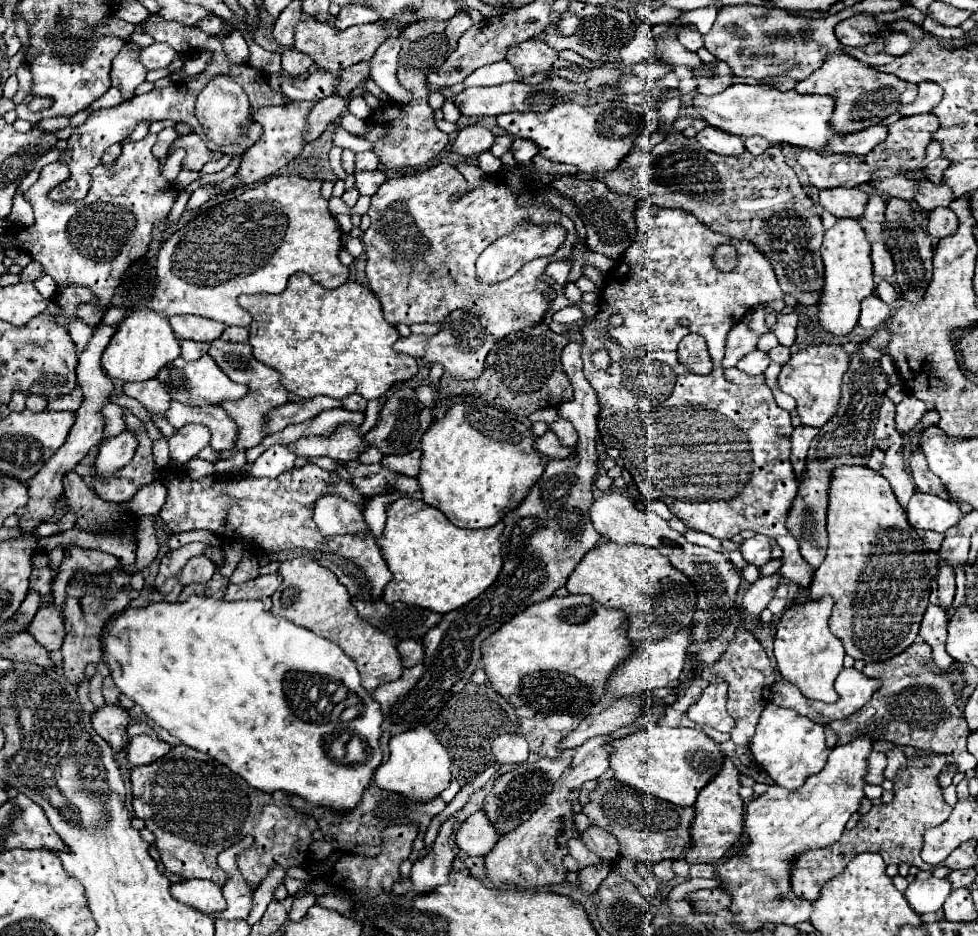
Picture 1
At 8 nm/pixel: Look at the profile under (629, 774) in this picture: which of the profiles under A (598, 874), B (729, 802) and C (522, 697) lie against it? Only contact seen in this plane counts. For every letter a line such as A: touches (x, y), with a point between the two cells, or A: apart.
A: apart
B: touches (709, 782)
C: apart

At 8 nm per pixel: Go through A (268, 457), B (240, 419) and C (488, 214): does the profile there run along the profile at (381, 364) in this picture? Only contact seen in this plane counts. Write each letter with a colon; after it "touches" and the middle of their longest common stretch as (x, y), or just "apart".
A: apart
B: touches (268, 366)
C: touches (380, 306)

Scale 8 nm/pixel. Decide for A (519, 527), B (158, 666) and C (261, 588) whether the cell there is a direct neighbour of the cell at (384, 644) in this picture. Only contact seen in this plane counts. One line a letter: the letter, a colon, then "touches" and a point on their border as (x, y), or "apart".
A: touches (390, 682)
B: touches (328, 640)
C: touches (276, 590)

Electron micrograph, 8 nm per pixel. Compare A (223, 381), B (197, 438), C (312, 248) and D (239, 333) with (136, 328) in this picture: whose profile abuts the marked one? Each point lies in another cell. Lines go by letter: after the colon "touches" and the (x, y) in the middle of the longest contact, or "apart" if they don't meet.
A: touches (166, 364)
B: apart
C: touches (155, 310)
D: apart

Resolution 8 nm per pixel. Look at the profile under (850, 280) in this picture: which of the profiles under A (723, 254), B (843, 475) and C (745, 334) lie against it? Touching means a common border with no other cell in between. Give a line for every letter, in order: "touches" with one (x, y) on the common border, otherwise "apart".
A: apart
B: apart
C: apart

